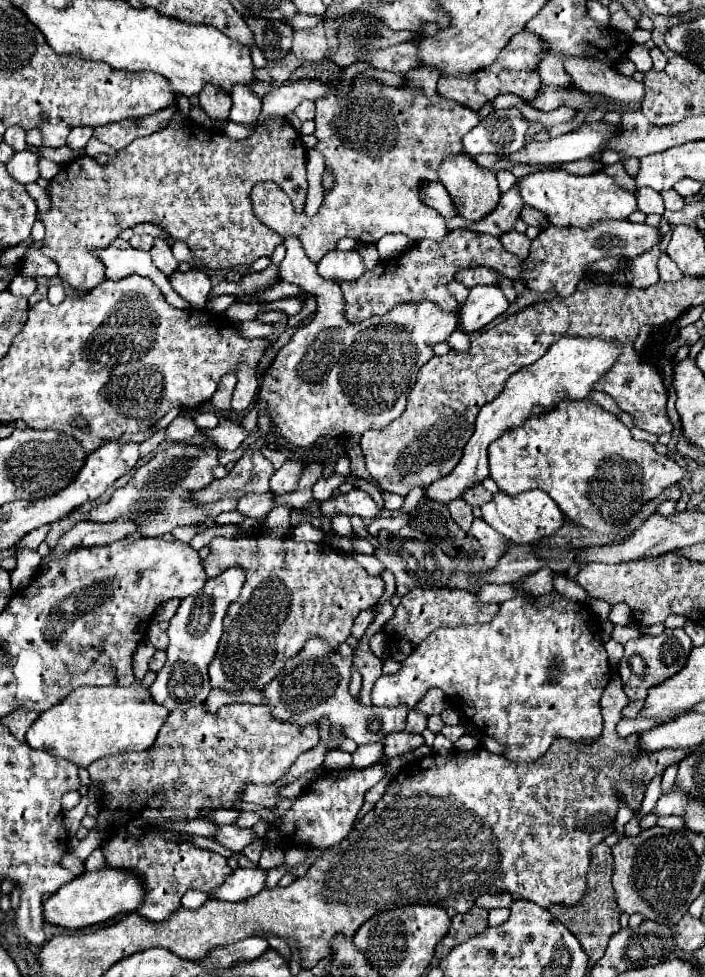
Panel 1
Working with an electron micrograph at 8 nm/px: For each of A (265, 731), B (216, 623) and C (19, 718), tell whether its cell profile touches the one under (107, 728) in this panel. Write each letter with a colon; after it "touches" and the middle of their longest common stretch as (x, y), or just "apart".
A: touches (129, 751)
B: touches (155, 702)
C: touches (30, 726)

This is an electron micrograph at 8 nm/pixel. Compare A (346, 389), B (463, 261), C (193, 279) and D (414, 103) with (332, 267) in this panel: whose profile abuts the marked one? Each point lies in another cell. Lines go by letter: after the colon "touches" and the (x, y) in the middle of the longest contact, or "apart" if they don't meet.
A: touches (323, 276)
B: touches (353, 280)
C: apart
D: touches (324, 255)

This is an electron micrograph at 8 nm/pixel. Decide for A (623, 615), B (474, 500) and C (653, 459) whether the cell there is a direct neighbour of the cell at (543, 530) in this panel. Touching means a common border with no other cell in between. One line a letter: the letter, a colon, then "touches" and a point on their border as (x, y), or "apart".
A: apart
B: touches (487, 502)
C: touches (544, 492)

